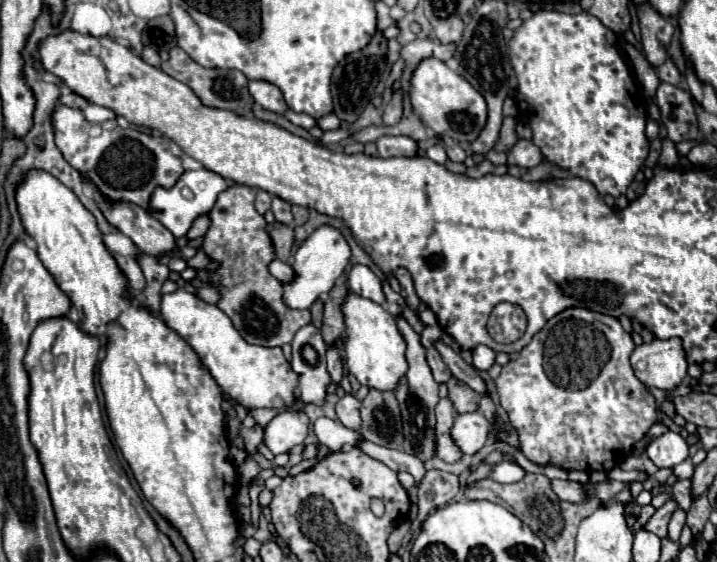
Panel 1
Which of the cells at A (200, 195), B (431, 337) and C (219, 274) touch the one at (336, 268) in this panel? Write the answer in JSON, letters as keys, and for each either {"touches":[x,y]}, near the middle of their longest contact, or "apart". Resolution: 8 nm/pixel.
{"A":"apart","B":"apart","C":{"touches":[285,302]}}

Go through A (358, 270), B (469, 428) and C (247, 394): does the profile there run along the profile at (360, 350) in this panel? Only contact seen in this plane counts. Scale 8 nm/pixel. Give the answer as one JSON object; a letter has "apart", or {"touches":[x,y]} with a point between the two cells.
{"A":{"touches":[365,297]},"B":"apart","C":"apart"}

